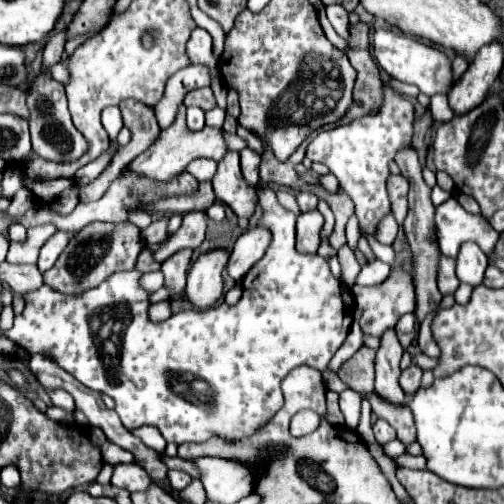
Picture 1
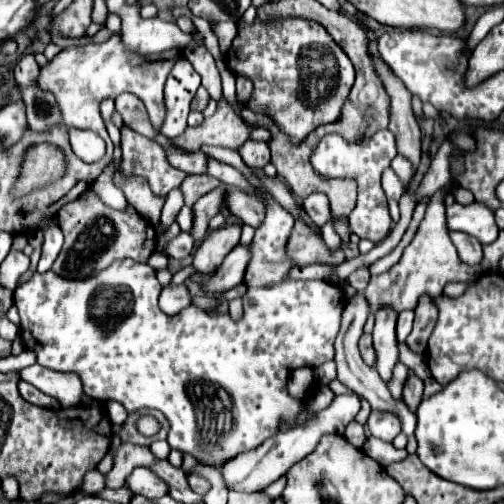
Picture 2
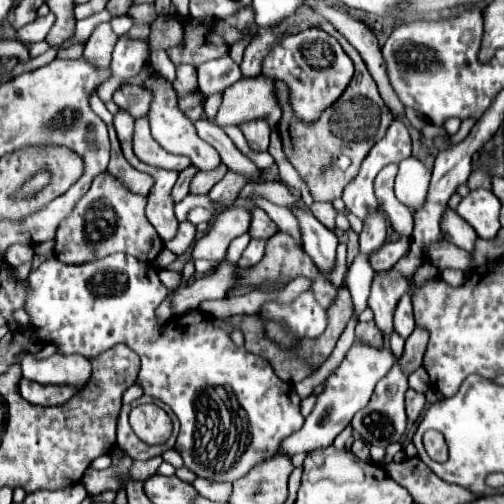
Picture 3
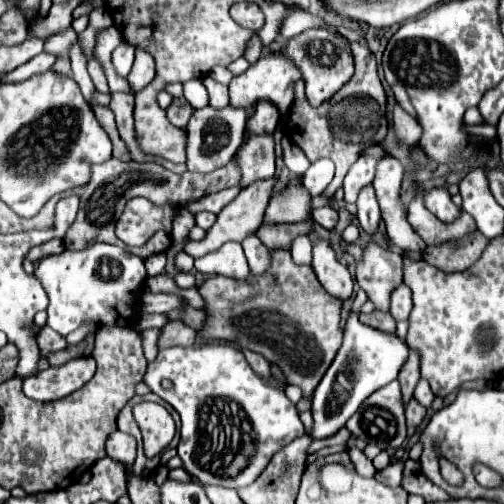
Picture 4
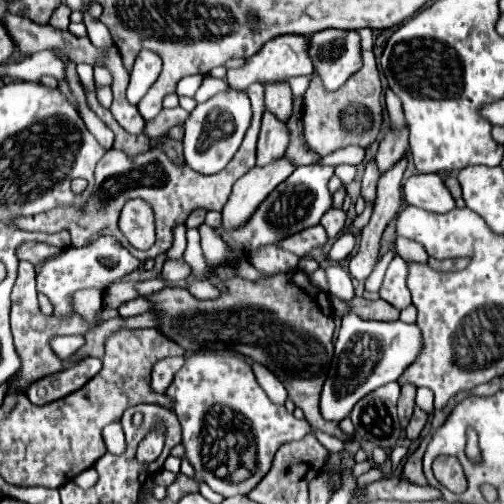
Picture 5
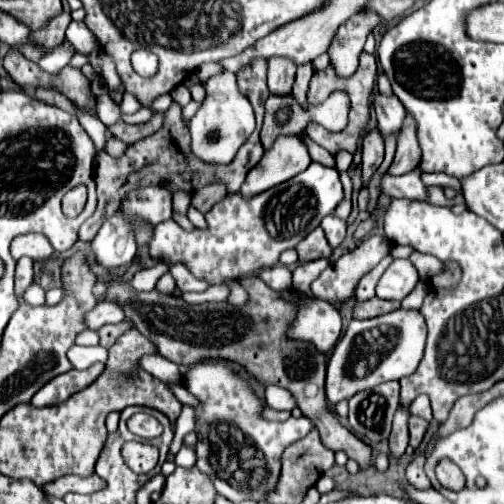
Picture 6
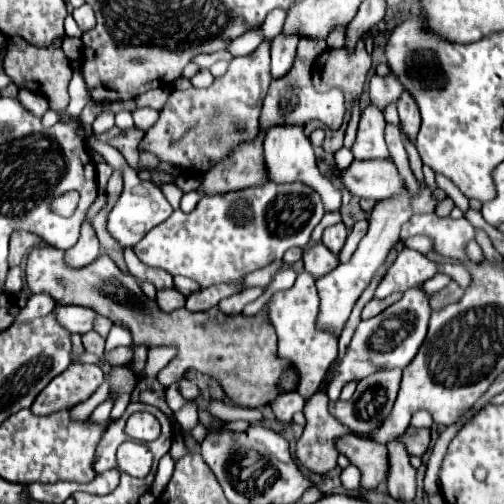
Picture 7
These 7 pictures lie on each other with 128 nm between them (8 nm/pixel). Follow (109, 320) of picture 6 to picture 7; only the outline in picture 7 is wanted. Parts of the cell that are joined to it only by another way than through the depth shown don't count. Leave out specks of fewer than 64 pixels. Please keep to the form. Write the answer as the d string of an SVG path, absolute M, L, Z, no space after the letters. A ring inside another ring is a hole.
M56 304L56 314L60 316L60 324L68 328L72 334L86 334L94 328L96 312L86 306L60 306Z

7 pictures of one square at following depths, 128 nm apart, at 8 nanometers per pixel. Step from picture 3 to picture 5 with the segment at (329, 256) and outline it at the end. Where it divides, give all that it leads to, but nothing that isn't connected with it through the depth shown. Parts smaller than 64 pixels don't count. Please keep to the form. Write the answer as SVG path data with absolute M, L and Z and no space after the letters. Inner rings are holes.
M326 266L326 278L328 278L328 294L336 296L342 302L350 302L354 298L354 286L352 286L352 278L350 274L336 266ZM354 312L344 314L342 326L340 326L340 332L336 338L336 354L332 360L332 368L328 372L328 378L324 382L324 390L320 396L322 418L328 422L340 422L340 420L348 418L358 400L362 400L366 394L370 394L372 390L376 390L384 384L396 382L402 376L402 372L408 368L408 364L412 364L412 360L416 360L416 352L420 352L420 330L416 328L416 324L404 324L400 320L396 320L396 322L364 322Z

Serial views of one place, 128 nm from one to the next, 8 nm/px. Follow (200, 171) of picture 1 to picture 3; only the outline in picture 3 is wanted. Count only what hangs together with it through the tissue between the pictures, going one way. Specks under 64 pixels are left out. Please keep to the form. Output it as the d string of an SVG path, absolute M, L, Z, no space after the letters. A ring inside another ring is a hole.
M138 118L136 120L136 130L134 130L134 152L136 156L152 166L158 168L166 168L166 170L184 170L188 166L192 166L192 160L188 156L178 156L172 154L168 150L164 150L150 134L150 126L148 126L148 118Z

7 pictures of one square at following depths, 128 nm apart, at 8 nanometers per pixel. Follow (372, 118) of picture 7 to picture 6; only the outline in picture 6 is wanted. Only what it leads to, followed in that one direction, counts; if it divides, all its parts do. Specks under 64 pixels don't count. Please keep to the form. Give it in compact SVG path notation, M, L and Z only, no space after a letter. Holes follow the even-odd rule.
M372 130L362 140L362 184L366 186L384 160L384 140L378 130ZM443 172L422 173L421 178L426 186L452 187L458 194L463 194L460 180Z

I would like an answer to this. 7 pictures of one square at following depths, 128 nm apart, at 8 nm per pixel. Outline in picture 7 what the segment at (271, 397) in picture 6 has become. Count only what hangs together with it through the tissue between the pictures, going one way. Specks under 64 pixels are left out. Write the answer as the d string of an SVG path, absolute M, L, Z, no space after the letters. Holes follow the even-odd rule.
M284 392L282 396L278 396L270 406L272 406L272 412L278 420L282 422L290 422L292 420L292 414L294 412L300 412L304 408L304 398L298 394L298 392Z

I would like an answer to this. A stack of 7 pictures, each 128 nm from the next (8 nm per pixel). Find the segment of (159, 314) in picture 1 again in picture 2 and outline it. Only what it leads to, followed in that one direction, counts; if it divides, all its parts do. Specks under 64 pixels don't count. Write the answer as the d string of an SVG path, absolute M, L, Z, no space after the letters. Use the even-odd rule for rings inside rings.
M184 284L168 286L160 294L160 310L166 314L176 314L190 304L190 294Z

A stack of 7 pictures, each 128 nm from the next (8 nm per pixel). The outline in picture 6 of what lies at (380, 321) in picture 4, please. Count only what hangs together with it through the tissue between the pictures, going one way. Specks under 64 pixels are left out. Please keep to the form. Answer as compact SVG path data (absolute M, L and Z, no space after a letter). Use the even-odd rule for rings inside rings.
M370 298L366 302L352 306L352 318L376 318L382 314L388 314L392 310L398 310L400 302L394 300L382 300L382 298Z

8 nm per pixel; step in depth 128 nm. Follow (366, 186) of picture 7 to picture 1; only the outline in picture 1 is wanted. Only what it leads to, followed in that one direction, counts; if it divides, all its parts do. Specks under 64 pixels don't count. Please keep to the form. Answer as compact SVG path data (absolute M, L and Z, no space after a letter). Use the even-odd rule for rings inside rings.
M464 244L460 256L456 258L456 276L460 282L478 286L484 280L484 270L488 268L486 254L476 248L476 244Z

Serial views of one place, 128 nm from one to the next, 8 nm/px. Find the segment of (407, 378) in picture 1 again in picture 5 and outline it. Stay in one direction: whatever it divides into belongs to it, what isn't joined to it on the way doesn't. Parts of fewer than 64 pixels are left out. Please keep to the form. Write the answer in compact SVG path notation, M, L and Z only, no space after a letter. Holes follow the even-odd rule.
M416 406L416 408L414 408L412 418L410 418L408 426L406 426L406 436L408 436L408 438L412 438L412 440L416 440L416 438L420 436L420 432L422 432L422 428L424 428L426 420L428 420L428 414Z

